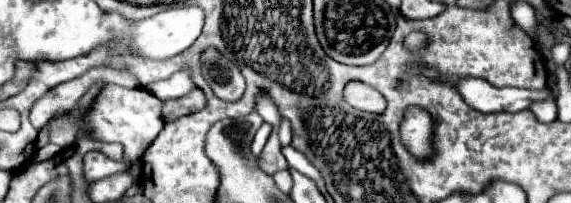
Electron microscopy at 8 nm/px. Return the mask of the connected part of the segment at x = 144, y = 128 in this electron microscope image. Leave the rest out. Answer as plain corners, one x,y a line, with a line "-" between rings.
107,85
107,87
103,87
103,93
97,95
91,111
87,113
87,117
83,117
83,121
81,121
81,117
77,117
75,111
73,111
73,115
75,115
75,123
77,123
77,129
79,129
81,135
89,135
91,133
89,137
95,137
97,141
107,141
107,143
115,141
115,143
121,143
123,149
125,149
125,159
127,161
137,161
137,159
141,159
141,155
145,153
145,149
155,141
155,137
159,135
159,131
163,129
161,107
163,107
163,103
155,95
147,93
143,87
127,89
127,87
119,87
119,85

